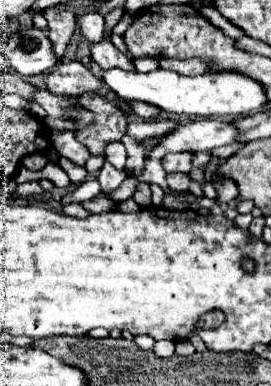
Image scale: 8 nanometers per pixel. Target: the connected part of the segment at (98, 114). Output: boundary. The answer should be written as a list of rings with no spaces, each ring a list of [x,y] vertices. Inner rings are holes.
[[[81,95],[79,103],[95,113],[95,121],[91,127],[77,131],[77,139],[89,149],[91,155],[103,155],[105,143],[117,141],[125,135],[127,117],[123,121],[123,111],[111,101],[99,95]]]

